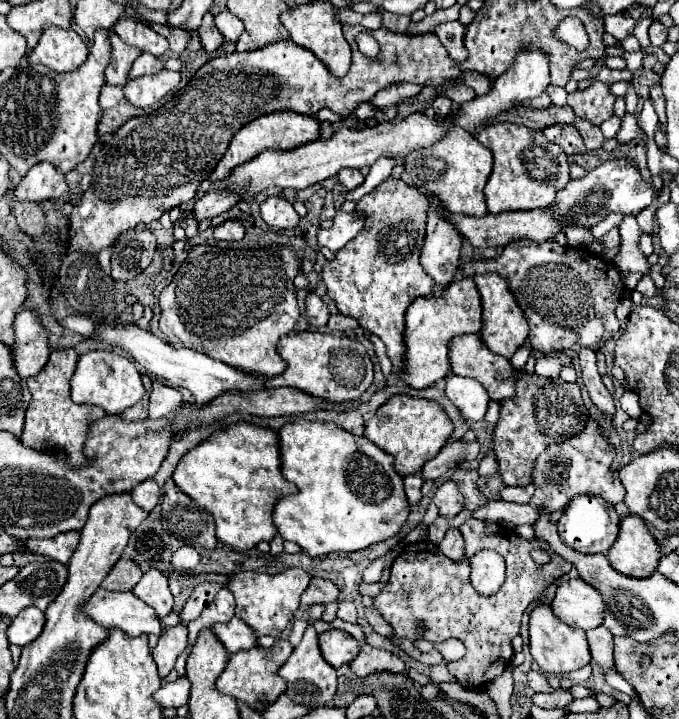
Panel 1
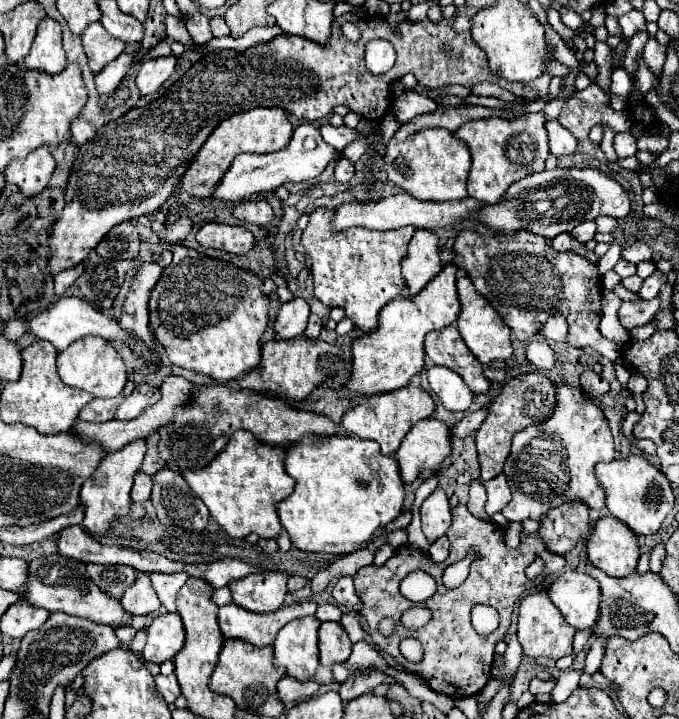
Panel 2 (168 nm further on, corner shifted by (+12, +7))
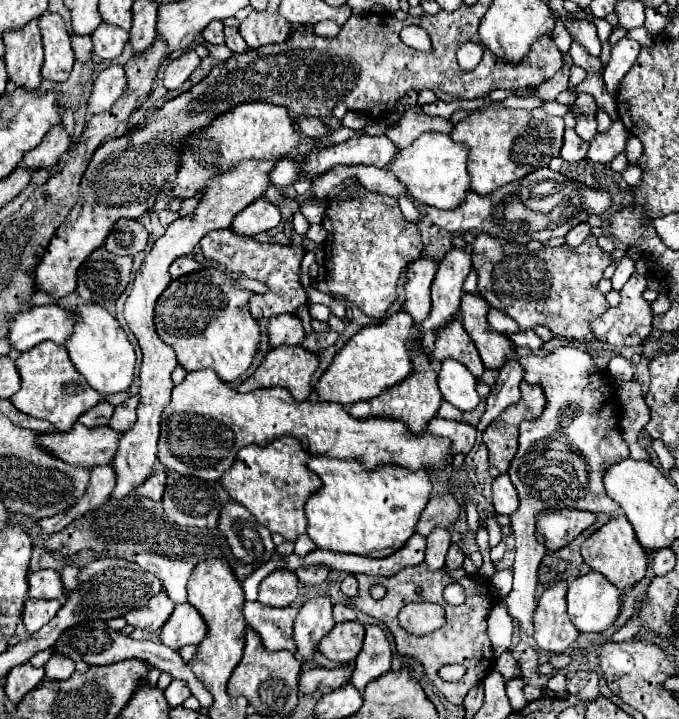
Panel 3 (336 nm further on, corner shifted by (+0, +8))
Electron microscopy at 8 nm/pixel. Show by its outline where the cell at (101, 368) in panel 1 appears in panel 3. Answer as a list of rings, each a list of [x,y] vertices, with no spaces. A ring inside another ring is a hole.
[[[76,304],[68,306],[68,312],[76,312],[76,328],[72,330],[72,336],[68,336],[68,344],[64,346],[78,372],[102,396],[128,390],[134,378],[136,356],[118,320],[100,304]]]

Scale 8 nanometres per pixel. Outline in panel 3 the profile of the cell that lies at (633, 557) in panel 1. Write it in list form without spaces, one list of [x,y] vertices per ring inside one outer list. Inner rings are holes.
[[[616,516],[608,524],[598,528],[590,538],[586,538],[582,542],[580,554],[582,554],[584,562],[590,566],[590,570],[600,572],[618,590],[630,588],[636,582],[640,582],[646,574],[646,568],[648,568],[648,556],[646,556],[644,548],[638,544],[638,540],[632,532],[632,524],[628,524],[626,516]]]

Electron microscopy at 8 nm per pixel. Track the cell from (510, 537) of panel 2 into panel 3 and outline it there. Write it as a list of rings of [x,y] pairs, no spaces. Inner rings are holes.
[[[506,569],[495,572],[493,578],[490,581],[489,591],[491,594],[495,594],[497,598],[504,599],[511,591],[512,583],[512,570]]]

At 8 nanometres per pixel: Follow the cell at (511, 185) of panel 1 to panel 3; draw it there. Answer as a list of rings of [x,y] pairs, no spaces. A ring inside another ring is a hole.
[[[486,104],[474,112],[470,112],[464,120],[460,120],[450,138],[454,142],[468,146],[468,174],[470,188],[480,192],[482,196],[492,190],[524,178],[528,172],[538,166],[548,164],[554,156],[560,154],[564,136],[564,120],[558,116],[546,114],[542,108],[534,110],[512,110],[504,104]]]

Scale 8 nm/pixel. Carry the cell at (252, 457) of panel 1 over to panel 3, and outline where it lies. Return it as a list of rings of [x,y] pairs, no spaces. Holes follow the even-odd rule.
[[[292,436],[276,438],[264,448],[250,444],[238,452],[232,468],[224,472],[222,486],[236,502],[242,502],[270,532],[278,532],[286,540],[294,542],[300,534],[306,532],[308,526],[304,504],[322,486],[322,480],[310,472],[308,458],[310,454],[302,448],[300,440]]]

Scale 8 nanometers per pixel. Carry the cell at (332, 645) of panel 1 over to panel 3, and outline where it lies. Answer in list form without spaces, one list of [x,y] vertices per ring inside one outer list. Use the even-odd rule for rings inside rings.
[[[342,622],[320,640],[320,652],[334,662],[350,662],[358,656],[364,640],[364,626],[360,622]]]

